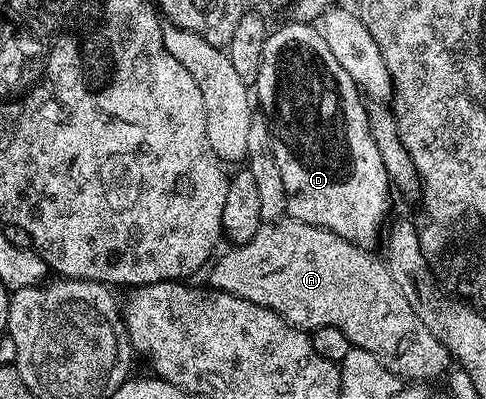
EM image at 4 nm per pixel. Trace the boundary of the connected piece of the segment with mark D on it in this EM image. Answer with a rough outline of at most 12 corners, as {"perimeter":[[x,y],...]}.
{"perimeter":[[317,26],[266,36],[286,215],[373,248],[390,175]]}

